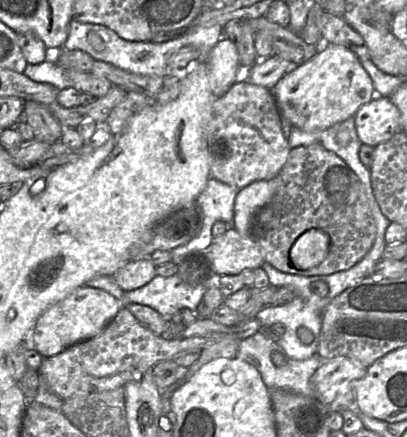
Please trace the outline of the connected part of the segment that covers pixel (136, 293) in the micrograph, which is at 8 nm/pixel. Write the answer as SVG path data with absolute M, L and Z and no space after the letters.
M177 274L170 277L156 275L147 284L131 291L125 291L122 305L136 303L149 306L162 317L172 316L182 308L194 313L207 290L207 285L190 285Z

